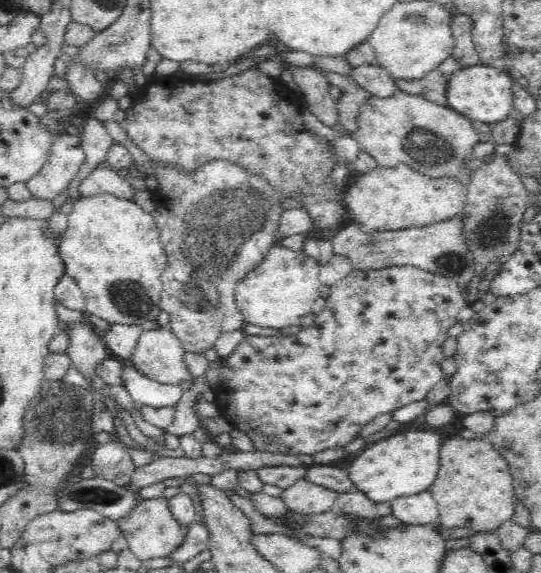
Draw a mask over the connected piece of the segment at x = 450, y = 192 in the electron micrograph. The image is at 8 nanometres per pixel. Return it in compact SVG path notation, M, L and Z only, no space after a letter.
M405 163L393 168L375 167L348 183L343 194L344 206L361 225L363 232L419 228L443 222L462 212L467 189L459 179L450 176L431 178Z

